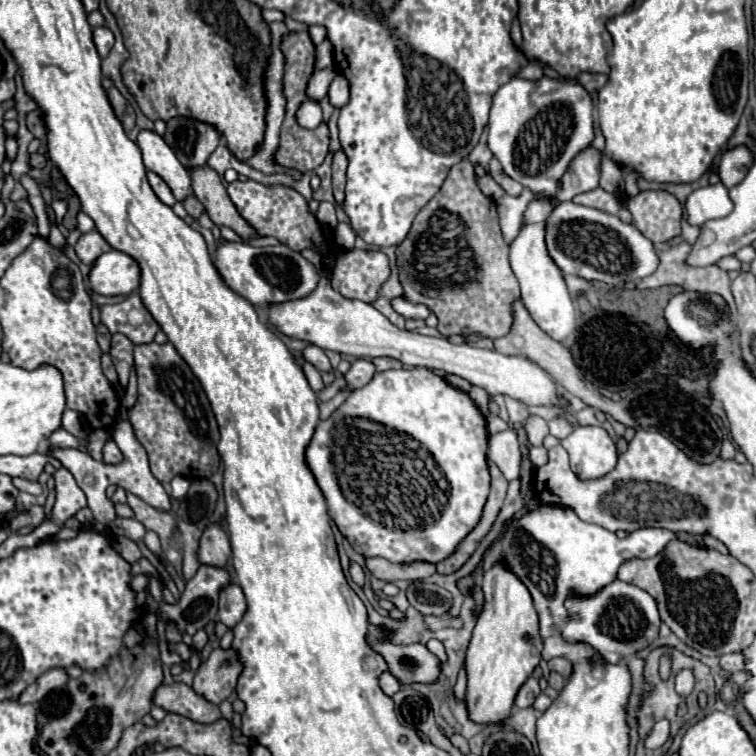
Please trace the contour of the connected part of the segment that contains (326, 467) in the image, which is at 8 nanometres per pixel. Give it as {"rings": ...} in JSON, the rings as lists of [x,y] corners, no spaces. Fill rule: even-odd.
{"rings":[[[390,369],[376,373],[368,385],[352,391],[348,399],[326,421],[318,423],[304,457],[308,469],[312,471],[326,499],[330,517],[334,519],[340,533],[350,541],[356,553],[364,557],[384,557],[392,563],[428,561],[436,565],[456,551],[460,541],[478,525],[482,517],[482,509],[490,491],[486,451],[488,451],[486,419],[468,393],[452,387],[444,377],[432,373],[432,369]],[[412,447],[420,449],[426,447],[422,451],[426,451],[428,457],[434,455],[432,461],[438,459],[438,467],[442,467],[440,473],[444,473],[446,479],[450,479],[450,503],[446,503],[446,511],[442,511],[442,515],[438,517],[432,513],[428,515],[428,511],[416,507],[418,501],[414,499],[416,491],[412,489],[414,485],[412,475],[404,475],[404,469],[408,465],[414,465]]]}

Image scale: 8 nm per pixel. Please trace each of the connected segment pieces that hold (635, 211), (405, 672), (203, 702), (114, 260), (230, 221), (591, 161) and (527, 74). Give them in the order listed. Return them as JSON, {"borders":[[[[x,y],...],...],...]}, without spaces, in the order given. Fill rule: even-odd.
{"borders":[[[[640,191],[628,201],[638,231],[648,237],[656,251],[666,249],[666,241],[680,235],[682,203],[668,191]]],[[[370,625],[368,629],[368,643],[370,647],[380,653],[388,665],[388,671],[400,681],[400,685],[412,683],[436,683],[442,673],[440,659],[430,653],[422,643],[400,645],[382,633],[392,631],[386,625]]],[[[186,683],[158,687],[154,701],[156,701],[156,705],[164,707],[166,711],[186,715],[188,719],[194,719],[198,723],[214,723],[222,717],[218,705],[216,705],[216,715],[214,715],[214,703],[210,703],[208,699],[198,695]]],[[[108,251],[96,259],[90,273],[90,287],[106,297],[130,295],[140,285],[140,267],[136,259],[122,251]]],[[[208,165],[194,167],[190,169],[190,177],[192,177],[192,187],[198,201],[204,205],[206,213],[218,227],[226,225],[232,231],[236,231],[242,239],[256,237],[256,231],[238,215],[234,203],[230,201],[222,185],[220,175],[214,169],[210,169]]],[[[592,145],[580,151],[568,163],[568,169],[564,173],[564,189],[556,195],[556,201],[570,201],[574,195],[598,187],[600,159],[602,159],[602,153]]],[[[528,63],[522,71],[520,71],[520,77],[522,79],[530,79],[530,81],[538,81],[538,79],[542,79],[546,73],[544,73],[544,69],[540,67],[540,65],[536,65],[536,63]]]]}

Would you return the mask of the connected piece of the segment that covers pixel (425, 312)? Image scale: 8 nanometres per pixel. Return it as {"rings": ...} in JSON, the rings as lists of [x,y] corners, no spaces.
{"rings":[[[396,297],[392,301],[392,305],[394,305],[394,311],[400,313],[404,319],[426,319],[430,315],[430,309],[426,305],[422,305],[422,303],[408,303],[402,297]]]}

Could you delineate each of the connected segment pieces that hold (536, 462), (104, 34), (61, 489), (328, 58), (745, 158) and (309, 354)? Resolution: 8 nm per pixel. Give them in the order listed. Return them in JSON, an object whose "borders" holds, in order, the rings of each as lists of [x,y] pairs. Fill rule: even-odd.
{"borders":[[[[544,446],[532,447],[529,449],[529,458],[533,467],[538,469],[547,461],[547,450],[544,448]]],[[[98,27],[98,29],[93,29],[92,31],[93,40],[96,45],[97,51],[101,58],[112,49],[114,45],[114,35],[108,27]]],[[[58,469],[54,473],[54,479],[56,479],[56,503],[52,509],[52,515],[54,515],[52,521],[64,523],[76,511],[86,507],[86,495],[76,485],[76,479],[68,469]]],[[[324,39],[320,45],[316,45],[316,69],[326,69],[332,65],[332,43]]],[[[744,147],[724,151],[722,161],[718,163],[718,177],[730,189],[734,183],[740,183],[746,177],[746,171],[752,167],[752,163],[754,159]]],[[[308,345],[308,347],[302,351],[302,357],[308,359],[318,371],[330,371],[330,369],[332,369],[328,357],[326,357],[324,351],[322,351],[320,347],[316,347],[316,345]]]]}

